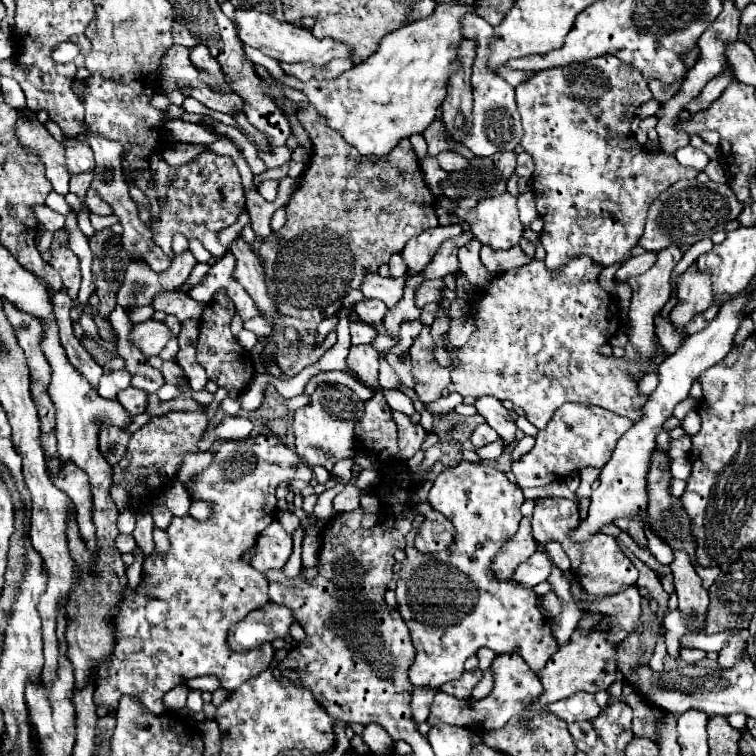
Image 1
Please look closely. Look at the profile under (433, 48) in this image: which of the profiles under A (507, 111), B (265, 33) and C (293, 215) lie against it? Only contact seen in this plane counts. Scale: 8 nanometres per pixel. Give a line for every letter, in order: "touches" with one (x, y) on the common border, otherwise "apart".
A: touches (461, 24)
B: touches (263, 53)
C: touches (347, 141)

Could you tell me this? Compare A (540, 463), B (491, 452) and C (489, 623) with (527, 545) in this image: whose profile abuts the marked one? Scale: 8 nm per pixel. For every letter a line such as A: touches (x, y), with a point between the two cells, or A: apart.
A: apart
B: apart
C: touches (499, 549)

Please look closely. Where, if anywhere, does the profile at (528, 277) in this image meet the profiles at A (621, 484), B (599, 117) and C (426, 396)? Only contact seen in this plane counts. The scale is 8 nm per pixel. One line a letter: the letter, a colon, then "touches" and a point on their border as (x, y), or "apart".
A: touches (643, 408)
B: touches (569, 261)
C: touches (457, 365)

